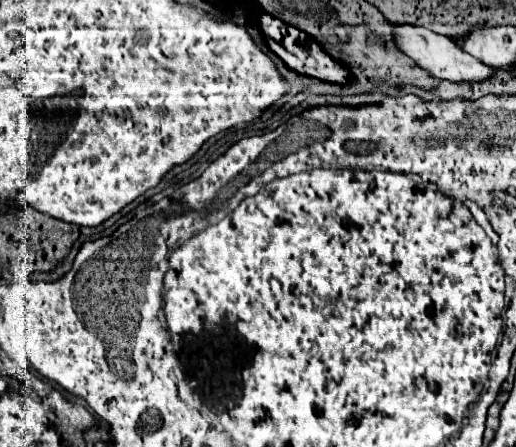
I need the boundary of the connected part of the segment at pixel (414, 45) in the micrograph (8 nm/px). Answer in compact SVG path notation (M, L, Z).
M392 27L392 29L396 33L394 39L396 39L398 49L404 51L404 55L412 57L422 69L430 71L436 79L444 79L450 83L482 83L482 81L488 81L496 75L494 67L468 55L448 37L442 37L442 35L428 31L424 27Z

